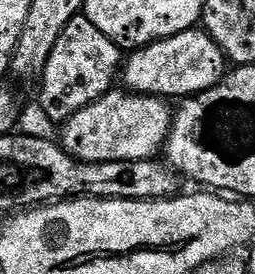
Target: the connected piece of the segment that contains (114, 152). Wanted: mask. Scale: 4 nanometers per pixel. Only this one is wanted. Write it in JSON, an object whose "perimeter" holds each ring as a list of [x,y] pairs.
{"perimeter":[[[110,91],[98,101],[93,101],[83,107],[74,117],[64,122],[65,129],[59,136],[59,144],[70,157],[78,163],[90,161],[91,163],[107,163],[108,161],[148,161],[154,156],[157,148],[164,146],[171,131],[171,109],[159,97],[138,95],[132,91]]]}

